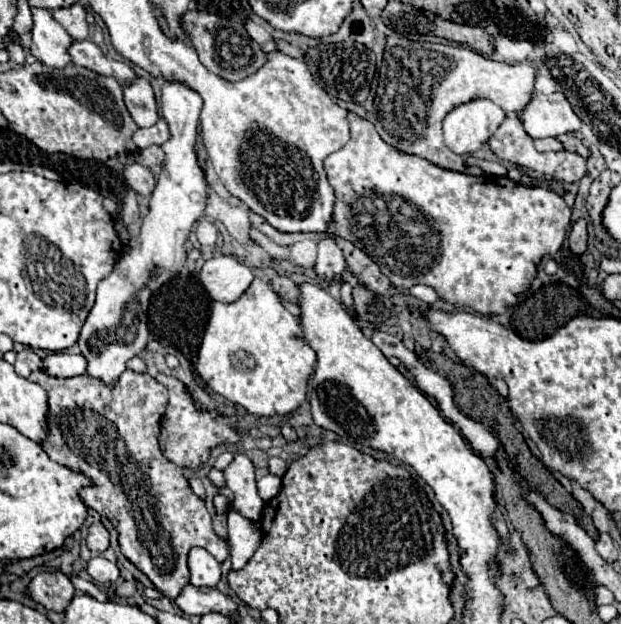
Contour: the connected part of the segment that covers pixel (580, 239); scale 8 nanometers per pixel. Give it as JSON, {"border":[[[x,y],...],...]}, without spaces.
{"border":[[[576,220],[572,224],[572,232],[570,232],[568,240],[570,240],[570,250],[576,256],[582,256],[586,246],[588,246],[588,222],[586,220]]]}

